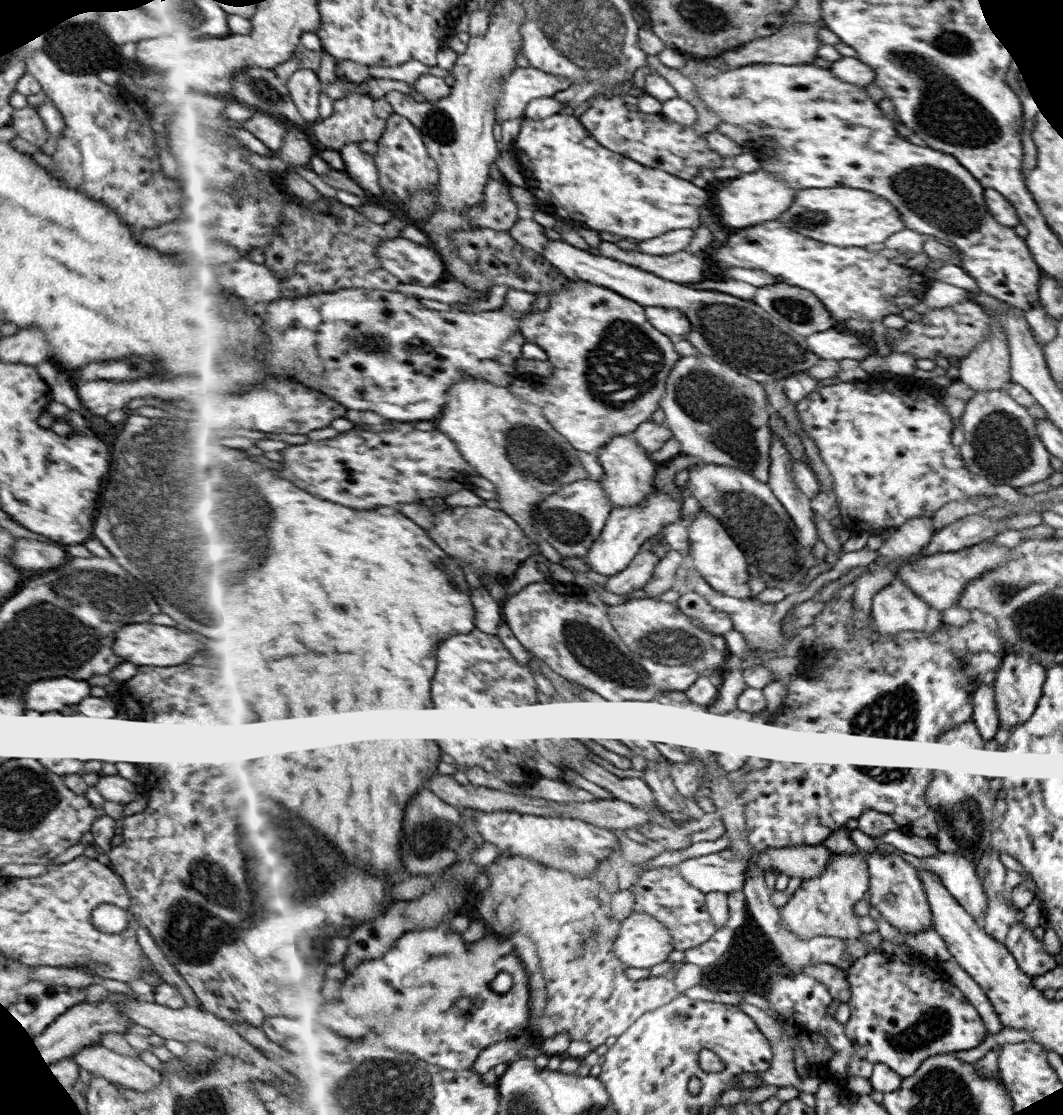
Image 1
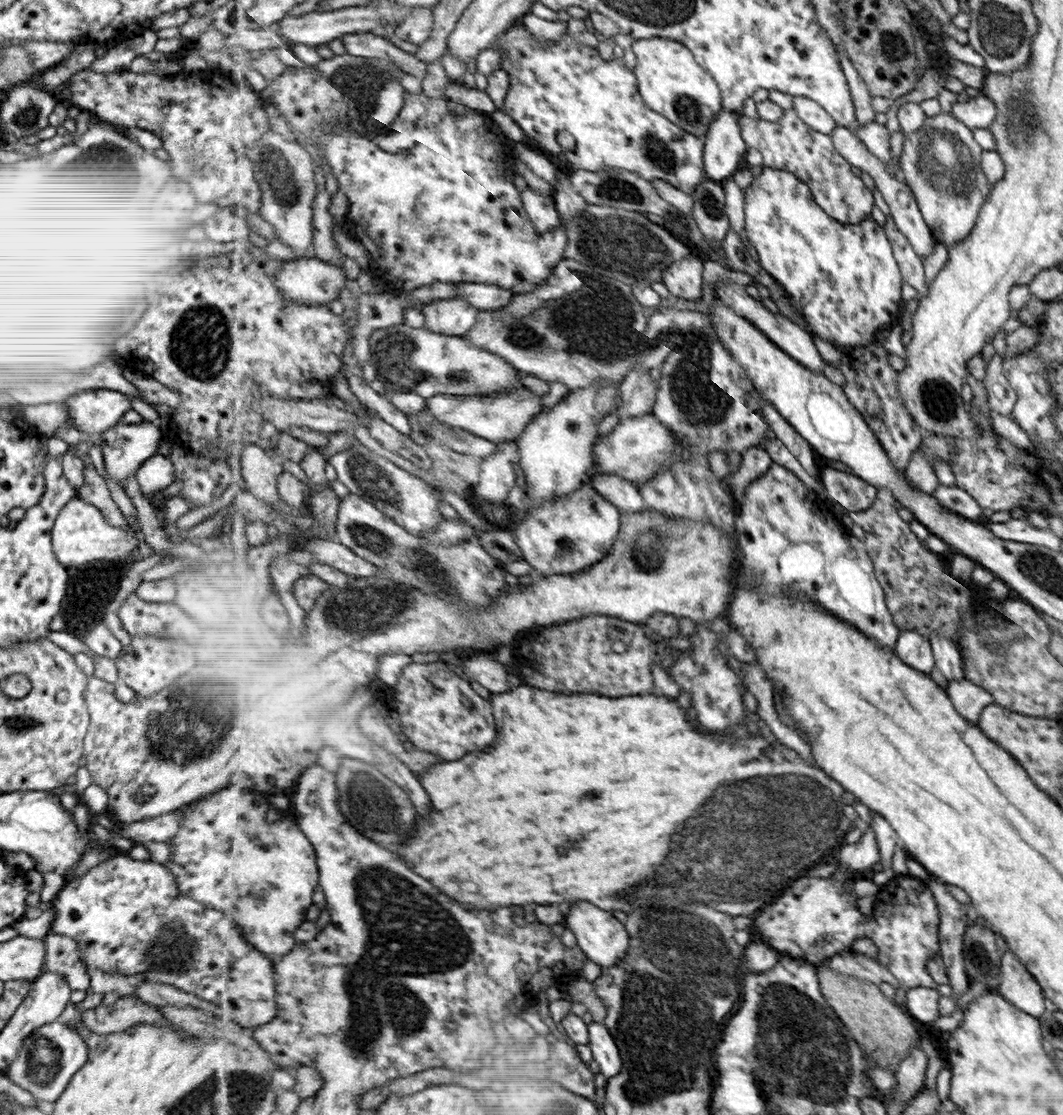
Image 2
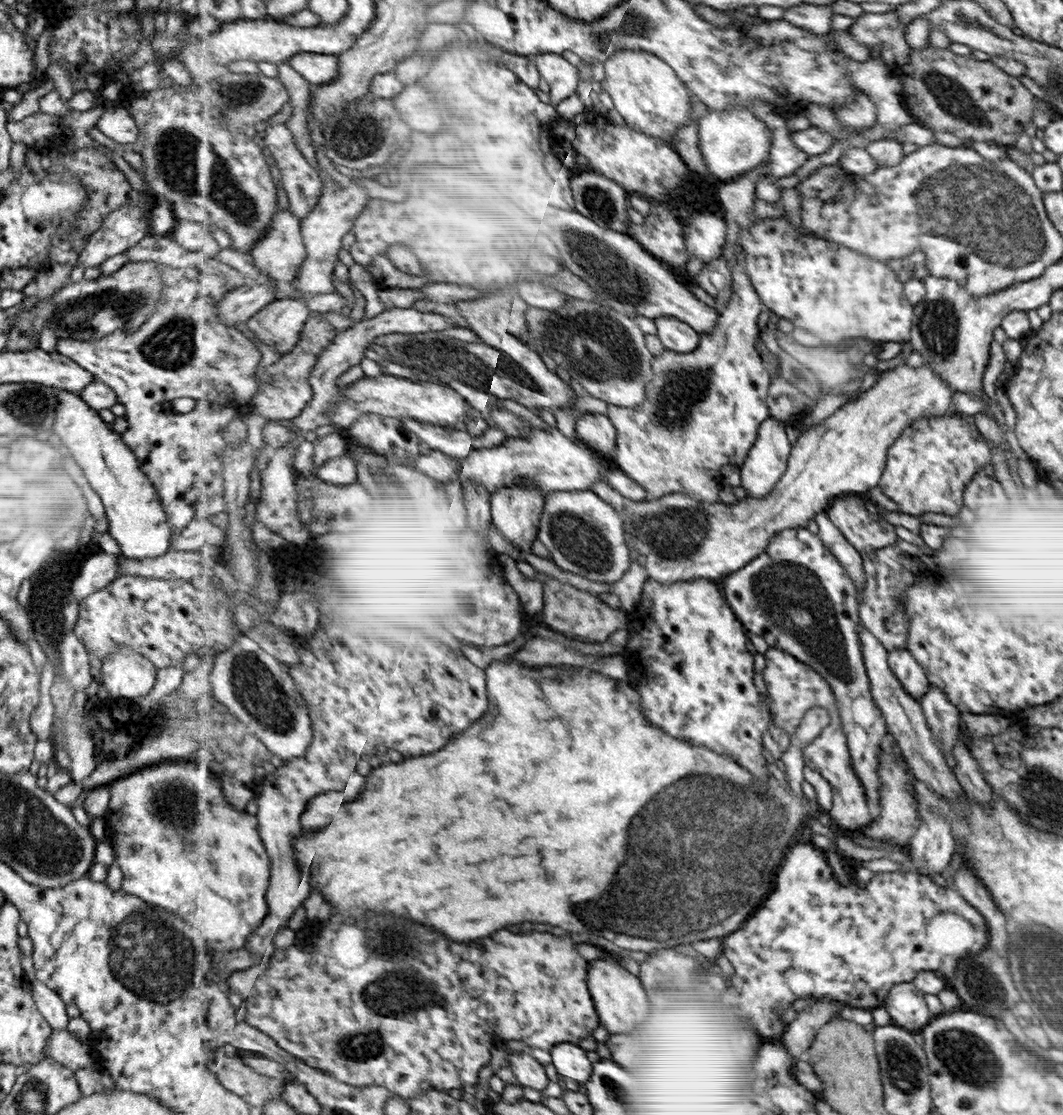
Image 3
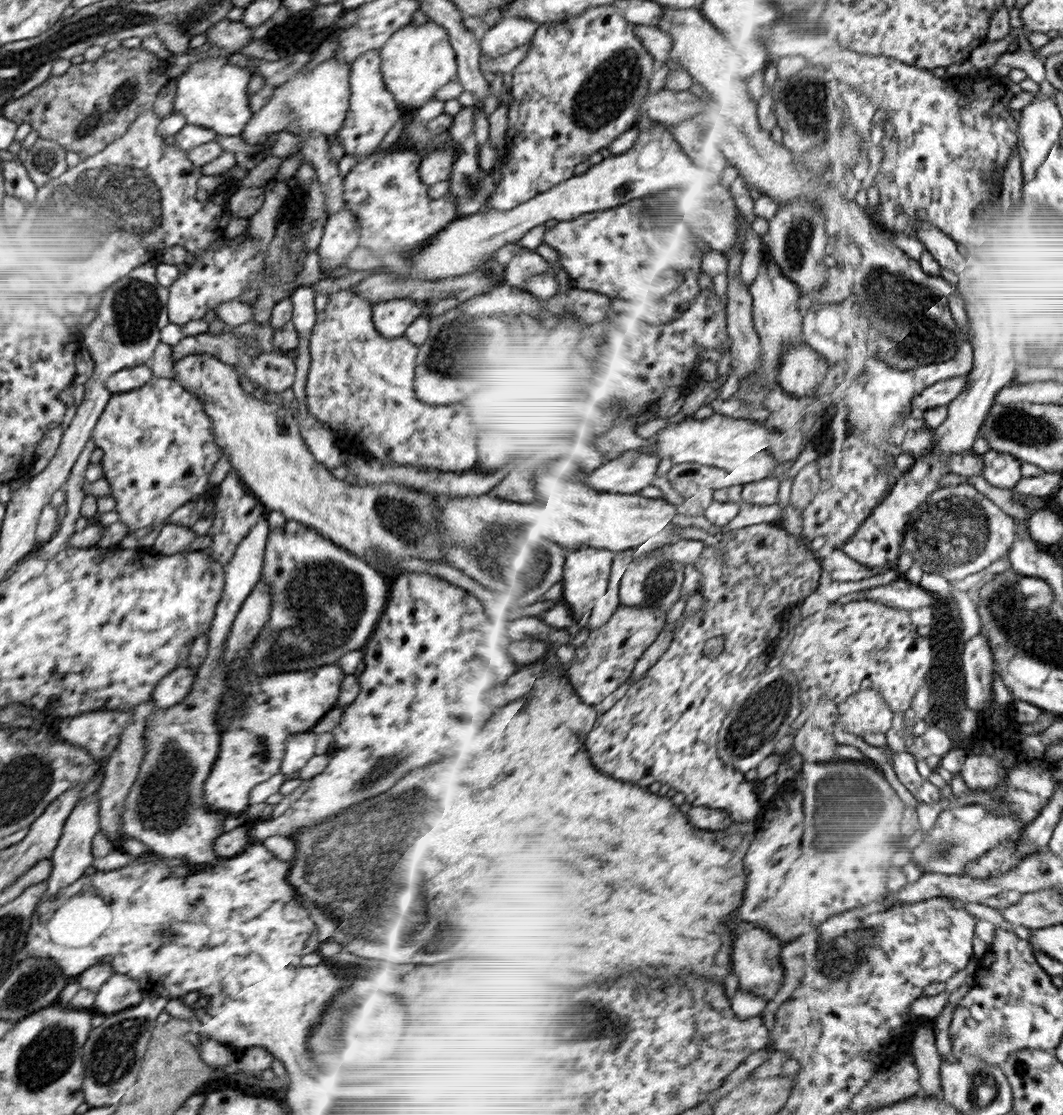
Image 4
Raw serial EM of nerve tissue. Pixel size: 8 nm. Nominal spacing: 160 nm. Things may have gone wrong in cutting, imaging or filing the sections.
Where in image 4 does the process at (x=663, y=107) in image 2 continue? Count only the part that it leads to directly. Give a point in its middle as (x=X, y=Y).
(x=416, y=59)

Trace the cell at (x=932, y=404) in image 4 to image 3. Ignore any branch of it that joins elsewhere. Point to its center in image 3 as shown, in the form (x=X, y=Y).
(x=55, y=371)

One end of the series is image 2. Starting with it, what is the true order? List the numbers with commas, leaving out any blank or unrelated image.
2, 1, 3, 4

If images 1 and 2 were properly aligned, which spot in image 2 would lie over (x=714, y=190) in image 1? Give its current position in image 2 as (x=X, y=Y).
(x=752, y=154)

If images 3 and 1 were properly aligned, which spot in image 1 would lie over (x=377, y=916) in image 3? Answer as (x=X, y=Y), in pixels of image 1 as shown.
(x=298, y=867)

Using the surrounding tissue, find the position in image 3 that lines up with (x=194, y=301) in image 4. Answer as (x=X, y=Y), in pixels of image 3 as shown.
(x=882, y=322)

